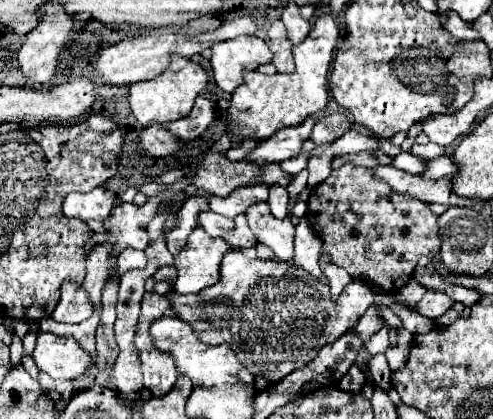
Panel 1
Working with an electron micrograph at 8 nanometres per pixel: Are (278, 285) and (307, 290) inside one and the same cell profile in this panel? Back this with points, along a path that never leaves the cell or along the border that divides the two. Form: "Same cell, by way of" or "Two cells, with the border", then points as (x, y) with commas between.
Same cell, by way of (294, 283)

